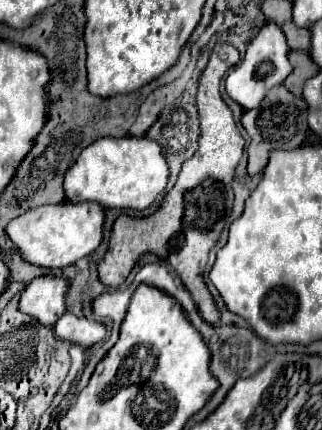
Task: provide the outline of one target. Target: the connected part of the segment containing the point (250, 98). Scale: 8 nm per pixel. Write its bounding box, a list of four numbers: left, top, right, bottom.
[226,23,292,111]

